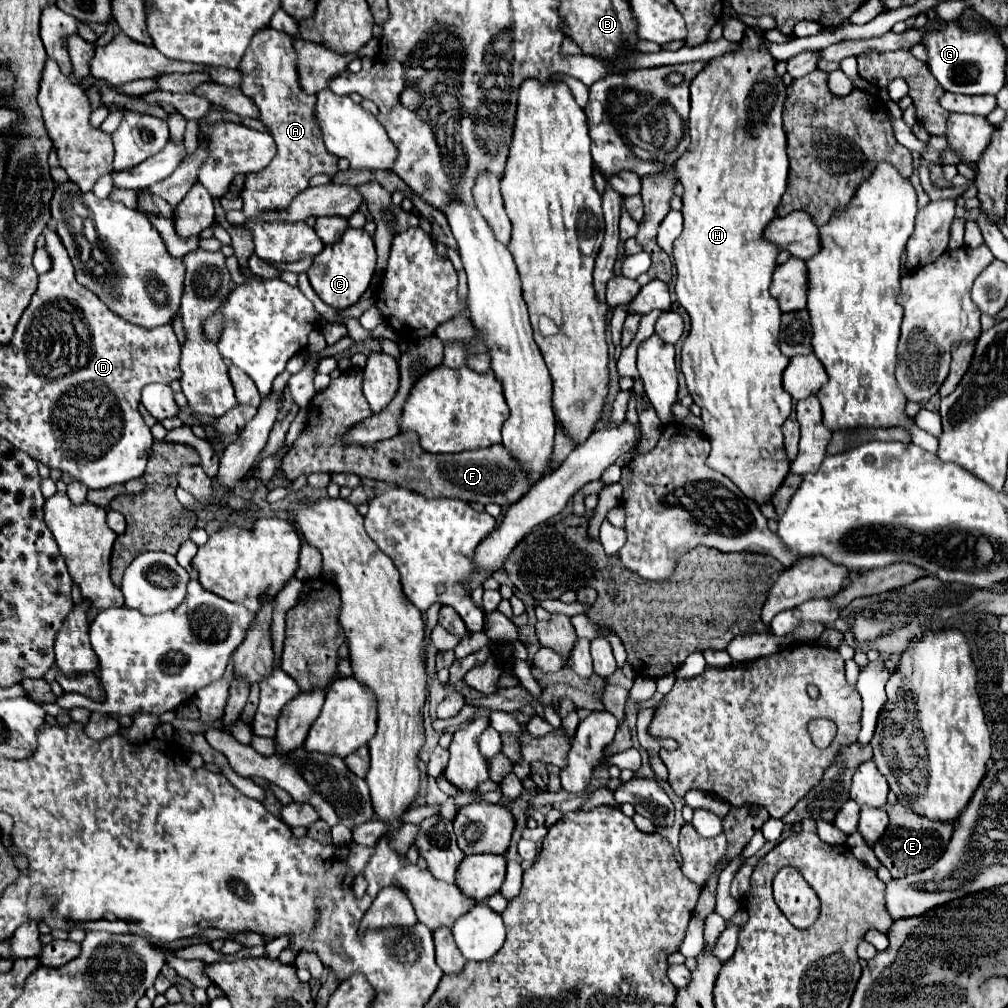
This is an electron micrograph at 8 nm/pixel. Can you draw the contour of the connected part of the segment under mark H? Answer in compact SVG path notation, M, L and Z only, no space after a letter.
M746 28L736 52L706 62L706 68L690 84L690 138L692 144L674 164L674 176L684 186L683 230L674 242L676 296L690 314L692 330L682 346L682 374L694 402L702 408L704 434L712 444L708 466L730 478L746 498L756 504L770 502L782 480L790 474L790 458L784 450L780 426L792 412L792 396L782 388L782 372L788 358L778 350L780 308L768 288L776 268L778 246L762 238L764 228L776 216L776 206L786 192L788 156L782 128L786 86L776 74L776 60L766 48L764 30Z

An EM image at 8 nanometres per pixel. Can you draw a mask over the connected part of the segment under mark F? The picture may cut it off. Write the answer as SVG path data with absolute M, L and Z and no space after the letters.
M352 366L330 382L330 386L318 392L308 404L306 428L294 440L290 452L282 460L282 470L288 482L296 480L300 474L314 472L352 472L360 478L382 480L408 490L414 490L426 498L458 498L464 502L480 504L500 504L510 506L518 502L530 488L530 482L522 468L510 458L502 444L494 444L484 450L470 450L458 454L432 454L418 446L414 432L400 432L398 436L376 442L376 444L356 444L346 442L344 434L372 414L364 394L362 394L362 368Z

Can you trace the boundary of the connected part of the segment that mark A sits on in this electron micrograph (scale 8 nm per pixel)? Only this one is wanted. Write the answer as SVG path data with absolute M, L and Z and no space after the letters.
M260 30L252 38L238 66L242 74L242 92L260 108L260 120L270 128L278 146L276 156L264 170L246 174L246 184L242 190L242 210L250 214L250 218L254 218L254 214L260 214L262 210L286 208L288 202L294 200L294 196L308 188L312 176L338 172L338 158L330 154L322 142L322 132L314 114L316 96L302 92L298 86L298 72L294 70L296 54L292 42L294 40L288 34L282 34L278 30Z

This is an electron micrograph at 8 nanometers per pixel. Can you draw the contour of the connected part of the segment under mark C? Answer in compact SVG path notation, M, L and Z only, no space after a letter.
M348 228L338 242L324 246L324 250L318 256L314 256L314 262L308 270L308 280L324 304L332 306L334 310L344 310L356 304L358 298L366 292L374 274L374 266L376 250L372 236L366 230Z

